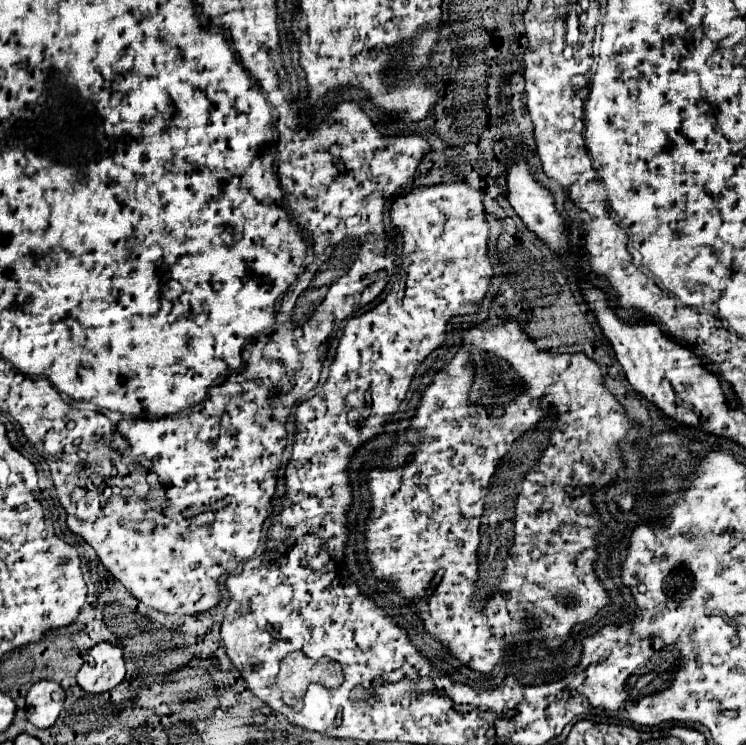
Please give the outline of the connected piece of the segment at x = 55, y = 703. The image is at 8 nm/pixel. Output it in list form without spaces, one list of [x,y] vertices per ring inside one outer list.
[[[52,680],[36,682],[26,696],[26,716],[38,728],[50,728],[62,712],[66,694],[64,688]]]

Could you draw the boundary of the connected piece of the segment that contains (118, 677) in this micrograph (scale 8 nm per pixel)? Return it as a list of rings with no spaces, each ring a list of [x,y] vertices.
[[[98,642],[84,656],[78,672],[78,684],[90,694],[102,694],[118,686],[126,676],[124,652],[110,642]]]

